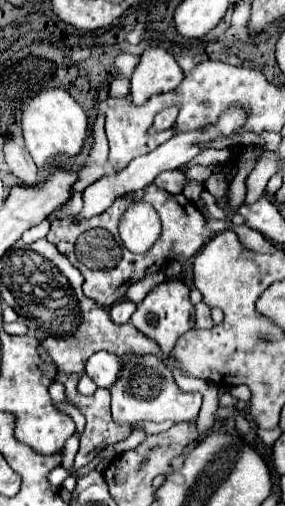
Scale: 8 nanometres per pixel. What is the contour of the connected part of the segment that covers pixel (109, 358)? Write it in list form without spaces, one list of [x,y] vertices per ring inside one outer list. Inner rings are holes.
[[[99,351],[99,353],[91,355],[85,363],[85,375],[91,377],[97,387],[113,385],[119,369],[121,369],[121,359],[107,351]]]

